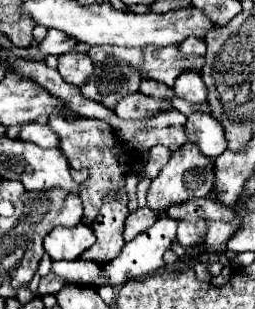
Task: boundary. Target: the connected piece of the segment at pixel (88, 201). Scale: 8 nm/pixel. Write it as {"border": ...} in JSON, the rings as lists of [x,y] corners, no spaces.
{"border":[[[49,115],[47,125],[57,133],[59,143],[61,143],[61,153],[67,157],[69,165],[73,169],[87,169],[91,173],[91,177],[95,177],[95,181],[87,179],[81,187],[81,201],[85,207],[85,215],[83,215],[83,223],[89,225],[101,207],[101,199],[109,193],[109,191],[119,191],[119,195],[127,201],[125,195],[125,175],[119,169],[119,163],[113,155],[113,145],[117,143],[117,137],[113,135],[113,129],[99,119],[89,119],[89,117],[73,117],[67,119],[65,115]]]}

